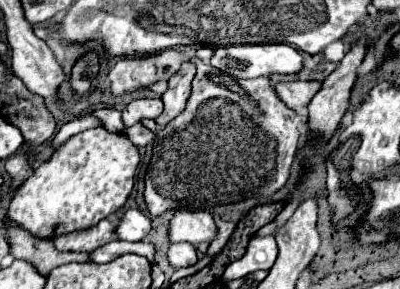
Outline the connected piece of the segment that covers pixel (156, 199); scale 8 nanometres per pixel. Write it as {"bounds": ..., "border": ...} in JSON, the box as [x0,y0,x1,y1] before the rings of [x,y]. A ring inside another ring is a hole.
{"bounds":[109,49,307,217],"border":[[[167,49],[159,51],[159,55],[119,59],[109,73],[111,91],[123,95],[155,81],[167,81],[179,71],[183,61],[193,61],[197,75],[184,111],[167,125],[158,127],[155,144],[161,144],[161,151],[157,149],[157,155],[153,153],[145,173],[145,203],[151,215],[155,217],[179,207],[211,209],[219,203],[239,201],[239,197],[229,197],[229,193],[265,193],[265,201],[271,201],[289,179],[289,169],[301,139],[297,125],[307,119],[295,115],[275,95],[269,77],[235,79],[197,57]],[[197,109],[199,127],[184,129],[196,119]],[[174,131],[177,135],[170,135]],[[169,147],[179,149],[183,155],[169,155]]]}

